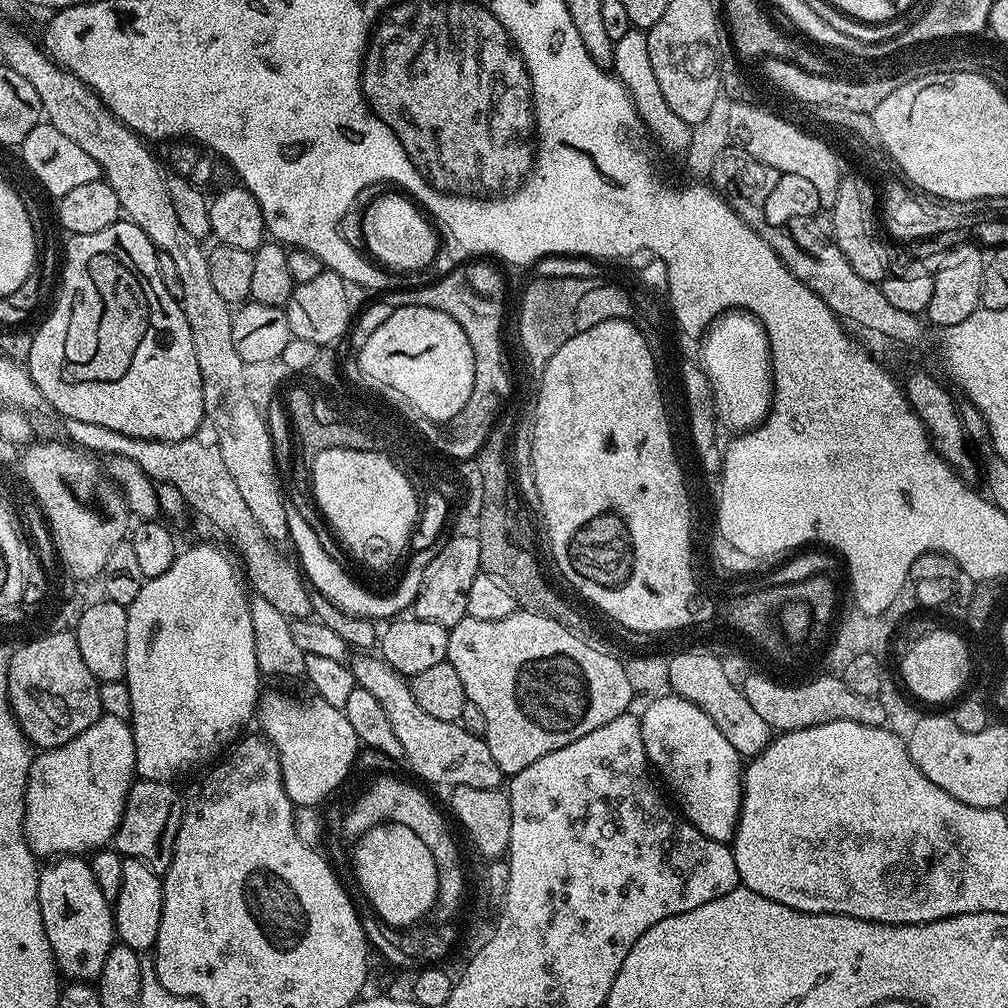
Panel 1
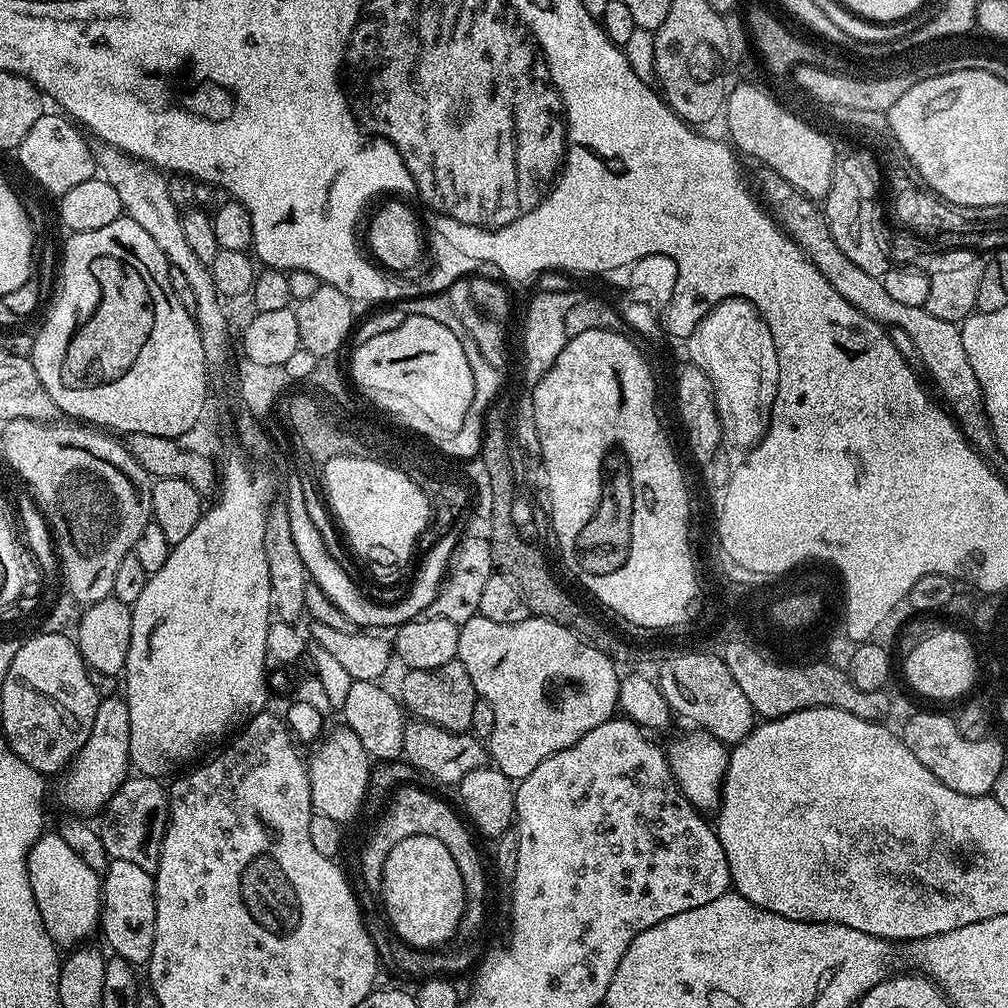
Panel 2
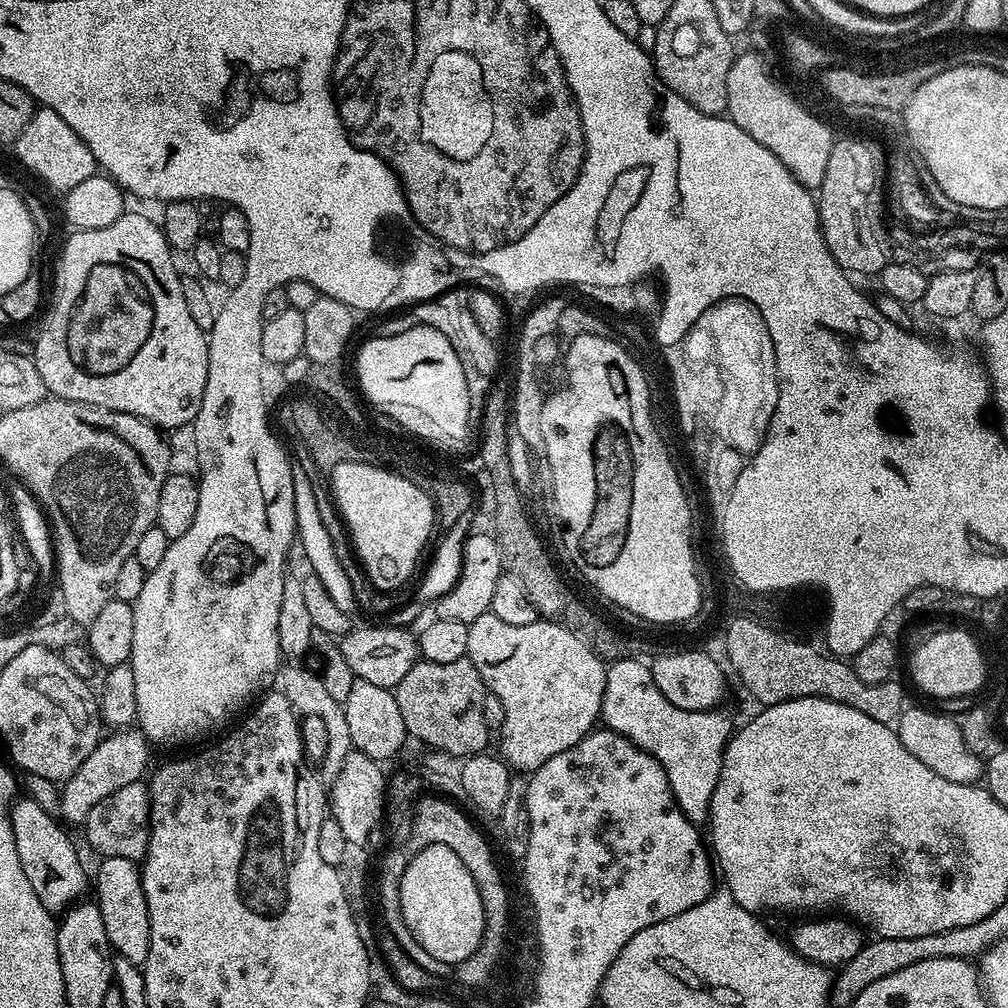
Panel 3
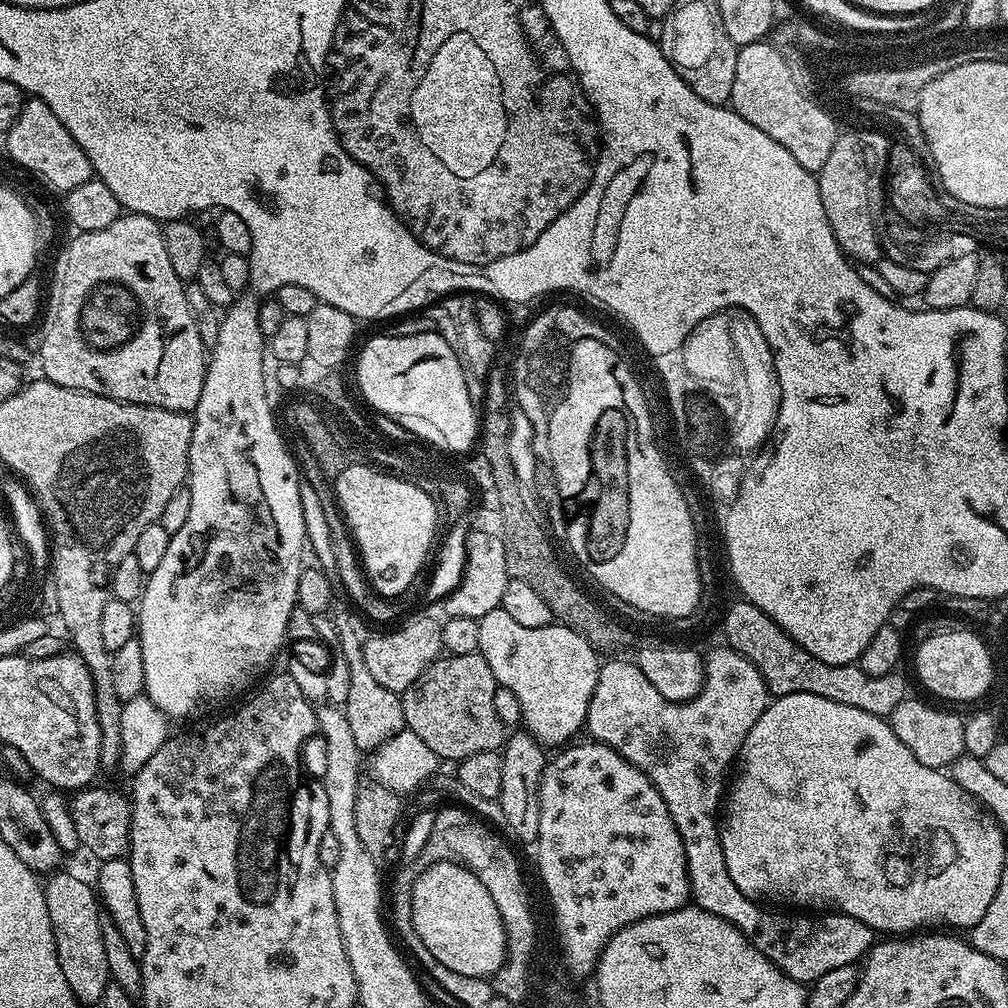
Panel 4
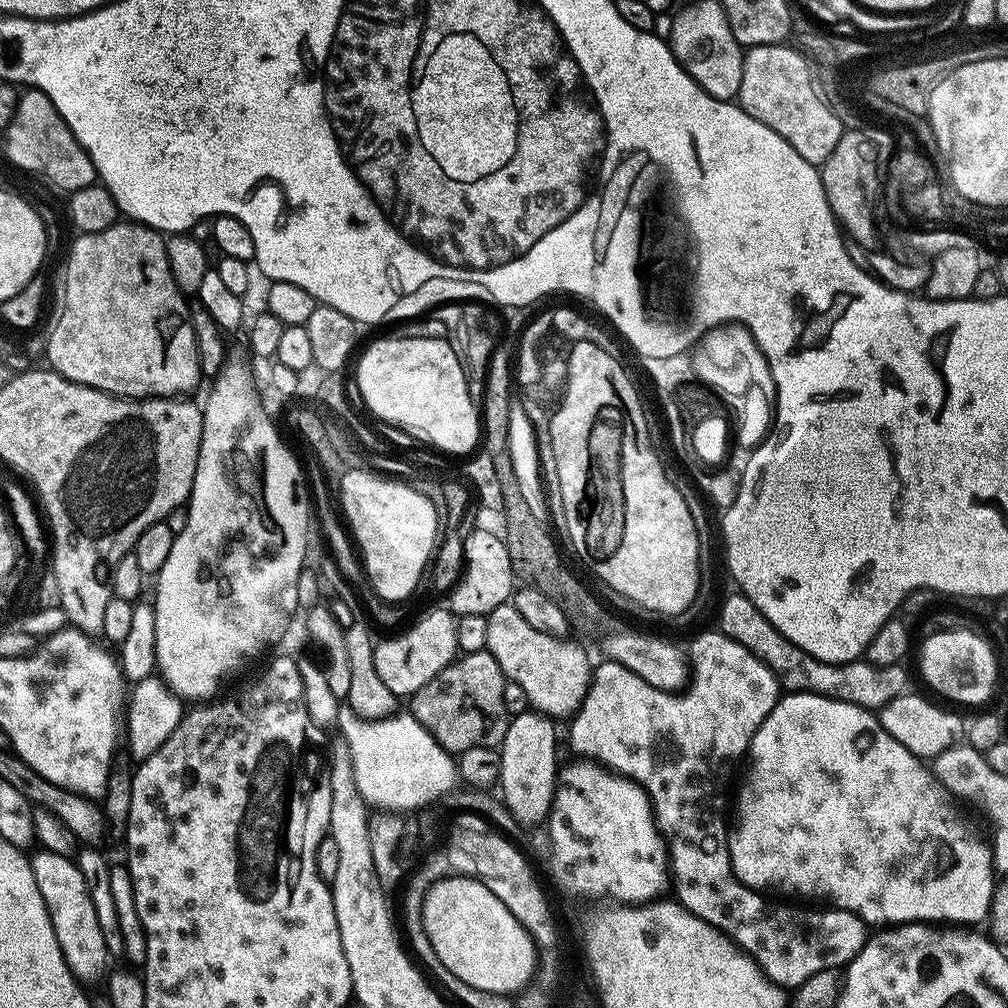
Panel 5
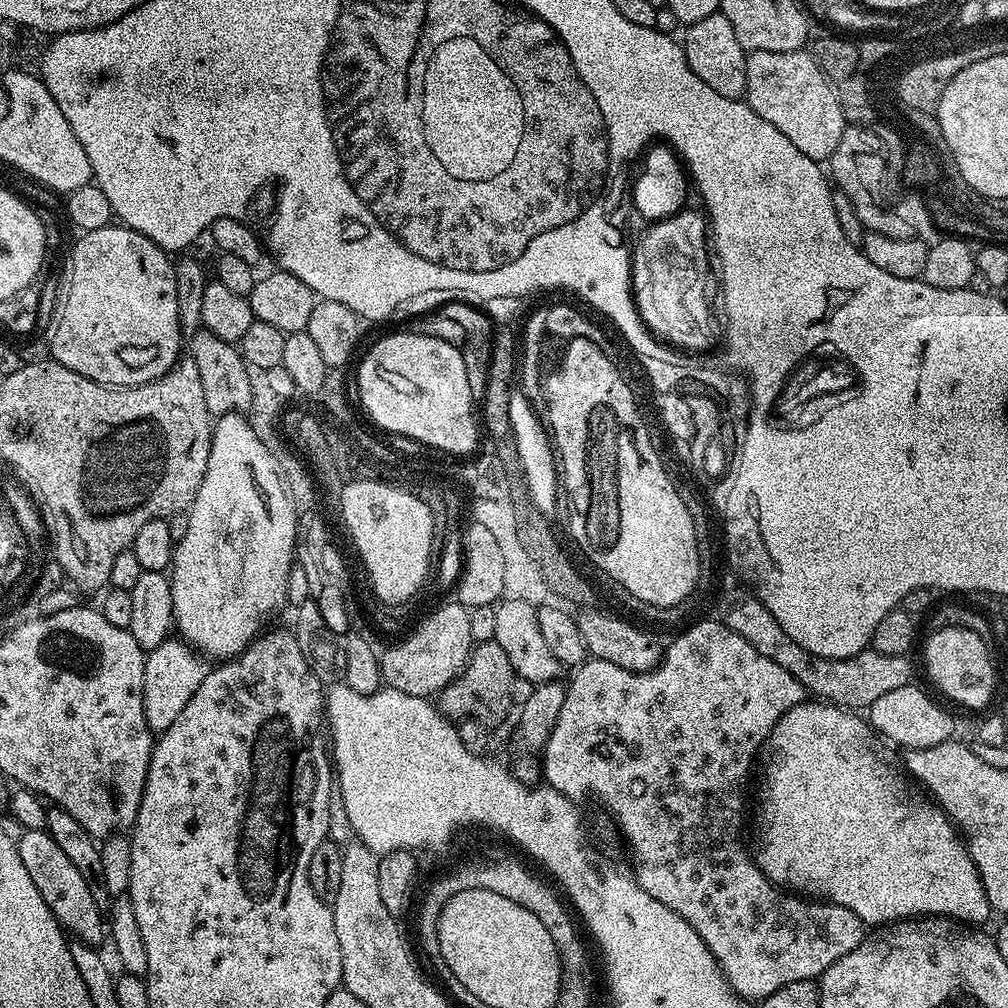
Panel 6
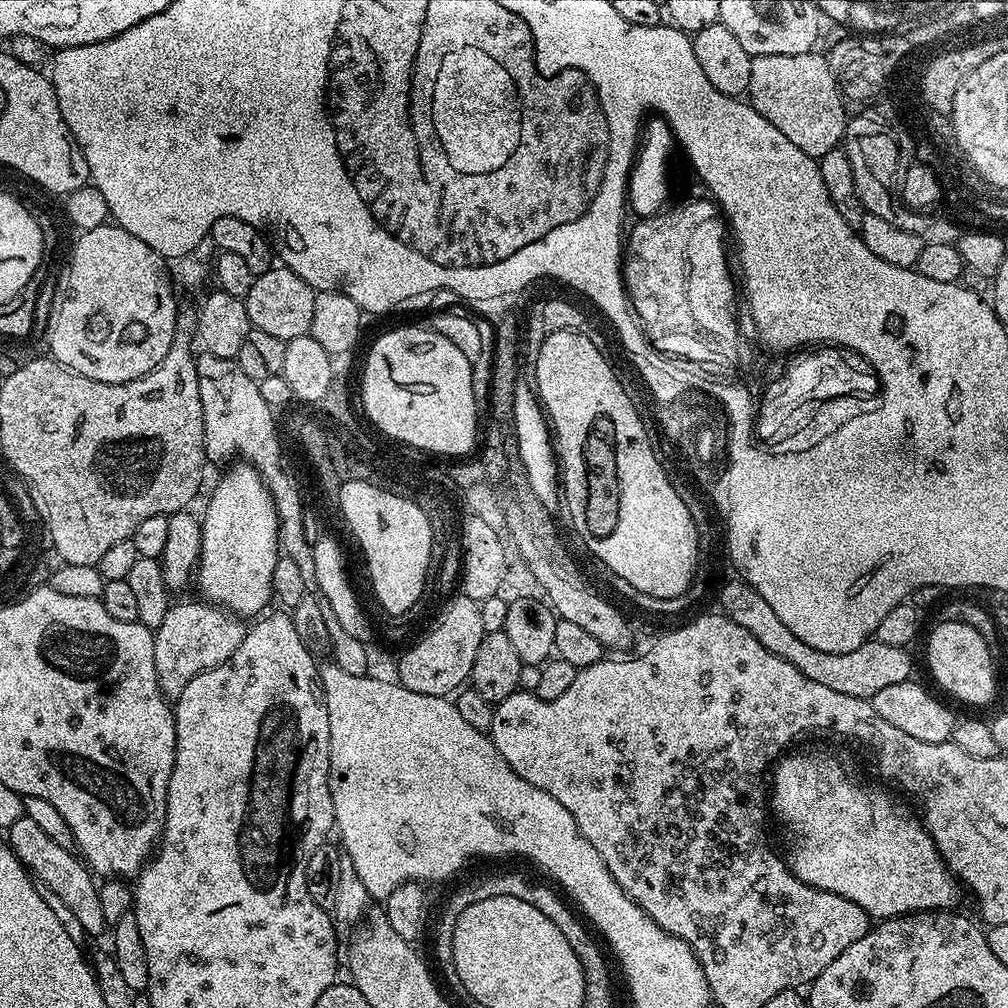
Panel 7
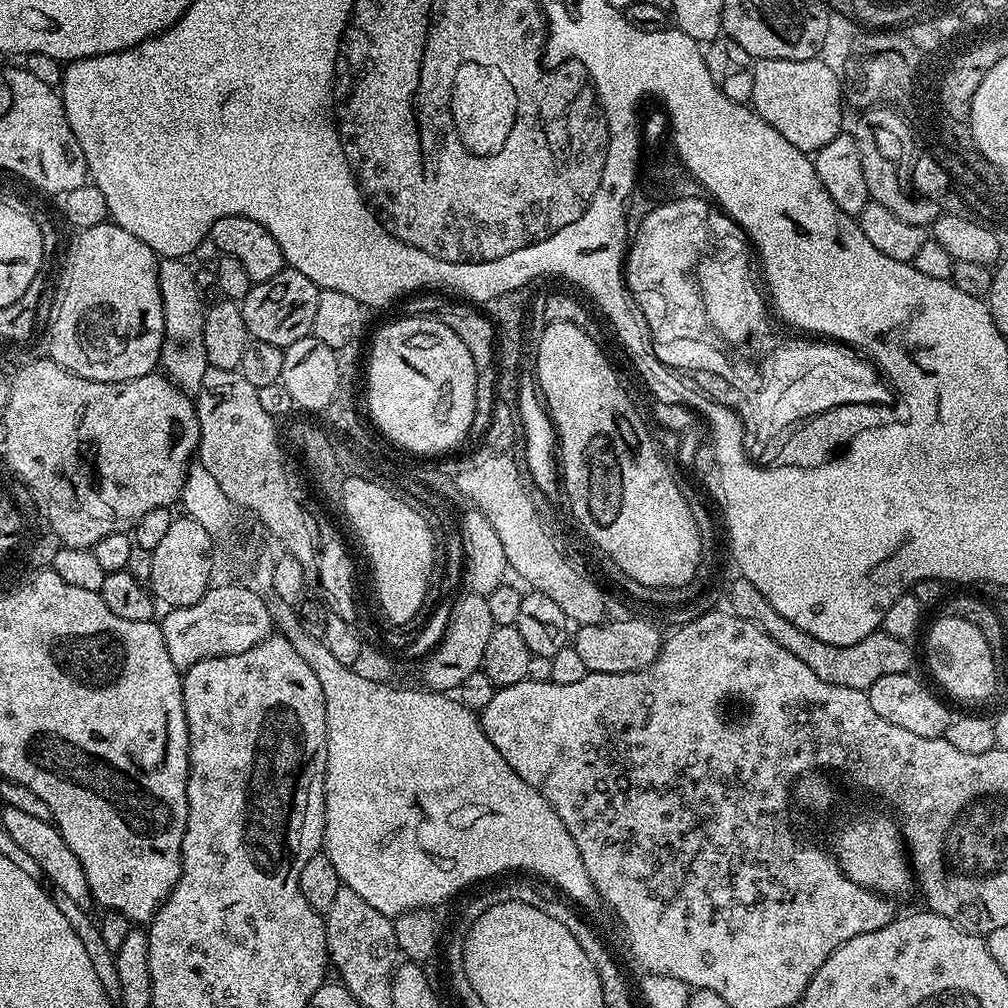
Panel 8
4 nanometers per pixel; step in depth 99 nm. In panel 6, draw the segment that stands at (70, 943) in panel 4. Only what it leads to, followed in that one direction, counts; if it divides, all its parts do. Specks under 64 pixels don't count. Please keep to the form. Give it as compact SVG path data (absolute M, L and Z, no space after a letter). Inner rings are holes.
M29 828L19 834L21 836L16 840L18 858L22 858L22 866L26 866L34 886L38 886L38 894L42 894L42 902L50 906L60 927L86 944L100 946L103 940L105 943L105 913L98 902L94 902L94 894L90 894L90 886L86 886L82 874L78 874L78 866L74 866L74 862L66 858L66 853L58 846L58 842L54 842L54 838L50 838L44 828Z

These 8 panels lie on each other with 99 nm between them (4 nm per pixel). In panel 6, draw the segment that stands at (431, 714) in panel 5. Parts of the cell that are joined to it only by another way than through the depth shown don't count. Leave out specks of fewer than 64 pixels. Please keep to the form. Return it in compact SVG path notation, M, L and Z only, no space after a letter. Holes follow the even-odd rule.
M495 639L476 644L468 660L468 667L438 693L440 714L453 722L470 719L481 720L489 726L500 724L507 718L508 711L514 708L510 685L515 677L516 671L510 666L510 658L506 658L506 650L502 650Z

